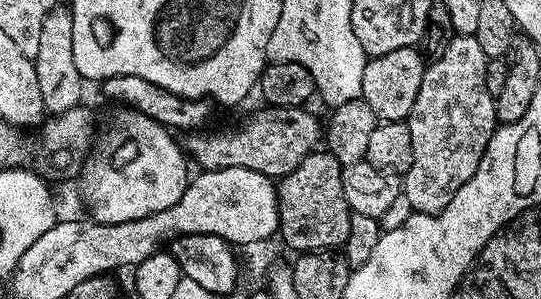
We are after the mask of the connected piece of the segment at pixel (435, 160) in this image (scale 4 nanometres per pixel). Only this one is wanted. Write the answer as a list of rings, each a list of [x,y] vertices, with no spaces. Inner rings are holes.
[[[454,35],[447,50],[443,50],[443,58],[432,61],[423,74],[423,82],[419,86],[419,94],[415,94],[415,106],[411,106],[408,118],[411,130],[411,166],[403,173],[403,200],[409,203],[414,213],[441,212],[463,190],[465,183],[479,170],[479,162],[487,150],[487,142],[491,142],[499,125],[497,122],[497,102],[487,90],[487,66],[489,60],[479,47],[476,36]]]

